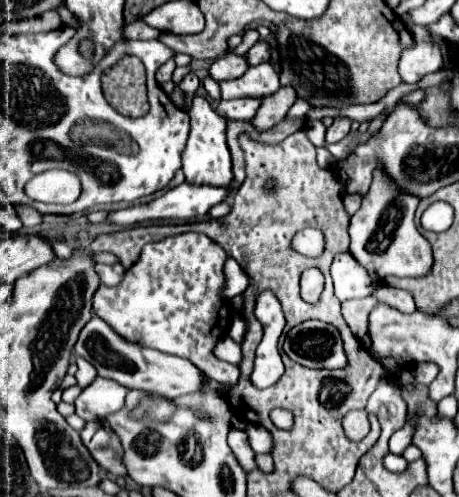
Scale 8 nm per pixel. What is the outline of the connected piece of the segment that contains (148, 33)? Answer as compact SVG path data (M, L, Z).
M136 20L136 22L130 22L130 24L126 24L126 28L124 28L124 36L126 39L131 40L154 40L154 38L158 38L158 30L154 30L154 28L150 28L148 24L144 24L142 20Z

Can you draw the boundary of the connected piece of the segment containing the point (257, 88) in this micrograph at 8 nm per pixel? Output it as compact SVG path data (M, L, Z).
M258 64L248 68L240 78L220 82L222 98L266 98L280 88L278 72L268 64Z

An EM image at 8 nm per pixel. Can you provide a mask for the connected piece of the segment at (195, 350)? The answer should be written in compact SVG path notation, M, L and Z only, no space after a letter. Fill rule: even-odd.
M196 232L146 244L118 286L100 286L96 290L94 312L124 340L182 356L209 378L236 384L240 368L214 356L214 348L228 334L230 324L230 306L222 296L226 258L228 254L220 244Z

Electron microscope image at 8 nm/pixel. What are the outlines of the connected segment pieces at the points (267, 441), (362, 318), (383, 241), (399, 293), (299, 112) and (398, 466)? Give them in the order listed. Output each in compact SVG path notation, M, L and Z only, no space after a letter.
M252 424L248 428L248 434L250 434L250 446L252 446L252 450L256 454L262 454L262 452L270 452L272 450L272 438L270 438L268 430L264 430L258 424Z
M368 296L368 298L362 298L362 300L342 302L342 316L344 316L346 324L350 326L352 334L358 336L358 340L366 334L366 320L368 320L370 308L374 308L376 302L378 300L374 296Z
M380 170L374 174L374 182L370 192L362 198L362 206L360 210L350 218L350 254L360 262L360 266L364 266L368 270L368 274L374 280L386 280L388 276L396 276L396 278L420 278L426 276L432 268L432 246L428 244L428 240L418 232L416 224L414 224L414 210L418 206L420 198L400 192Z
M380 284L380 286L374 290L374 296L376 296L380 302L384 302L384 304L388 304L388 306L392 306L392 308L404 312L404 314L412 314L412 312L416 310L416 304L414 304L414 300L412 300L412 294L406 292L406 290L392 288L392 286L388 286L388 284Z
M296 100L296 102L292 104L292 108L288 110L286 118L290 118L290 120L300 120L300 118L304 118L304 116L306 116L306 112L308 112L308 110L310 110L308 102L304 102L304 100Z
M388 454L388 456L384 456L384 468L386 468L388 472L396 472L396 474L400 474L400 472L406 470L406 466L408 466L408 462L406 462L402 456L396 456L396 454Z

